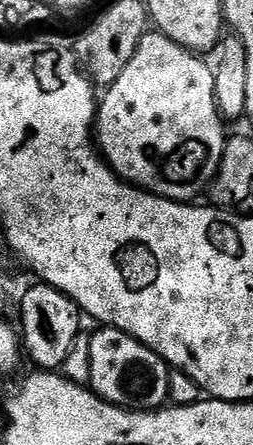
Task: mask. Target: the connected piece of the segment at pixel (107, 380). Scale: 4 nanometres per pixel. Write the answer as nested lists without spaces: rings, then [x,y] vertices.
[[[99,327],[96,330],[91,337],[91,392],[121,409],[164,408],[169,401],[169,379],[173,372],[165,358],[119,329]]]

